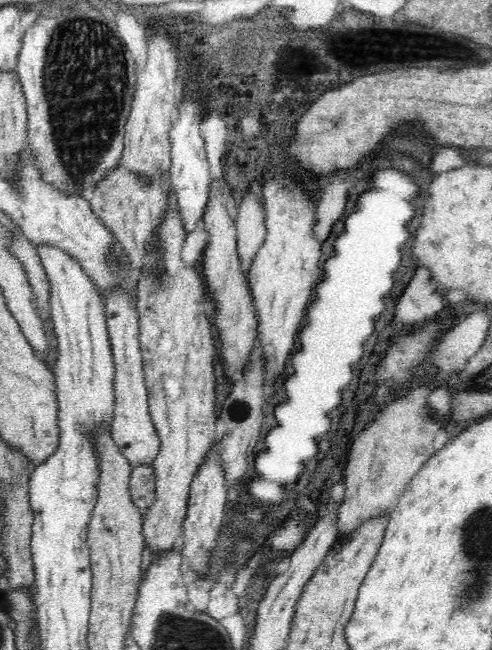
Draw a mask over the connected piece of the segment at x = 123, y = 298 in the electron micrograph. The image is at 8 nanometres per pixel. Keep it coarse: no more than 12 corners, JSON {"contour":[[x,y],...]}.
{"contour":[[110,288],[105,309],[116,404],[111,435],[133,469],[144,520],[160,439],[149,413],[137,300]]}

